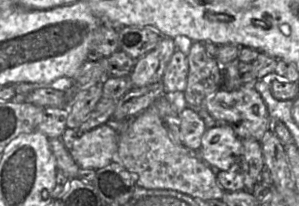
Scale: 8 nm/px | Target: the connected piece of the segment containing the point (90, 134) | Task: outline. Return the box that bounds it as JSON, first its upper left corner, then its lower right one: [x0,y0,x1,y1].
[69,123,117,170]

